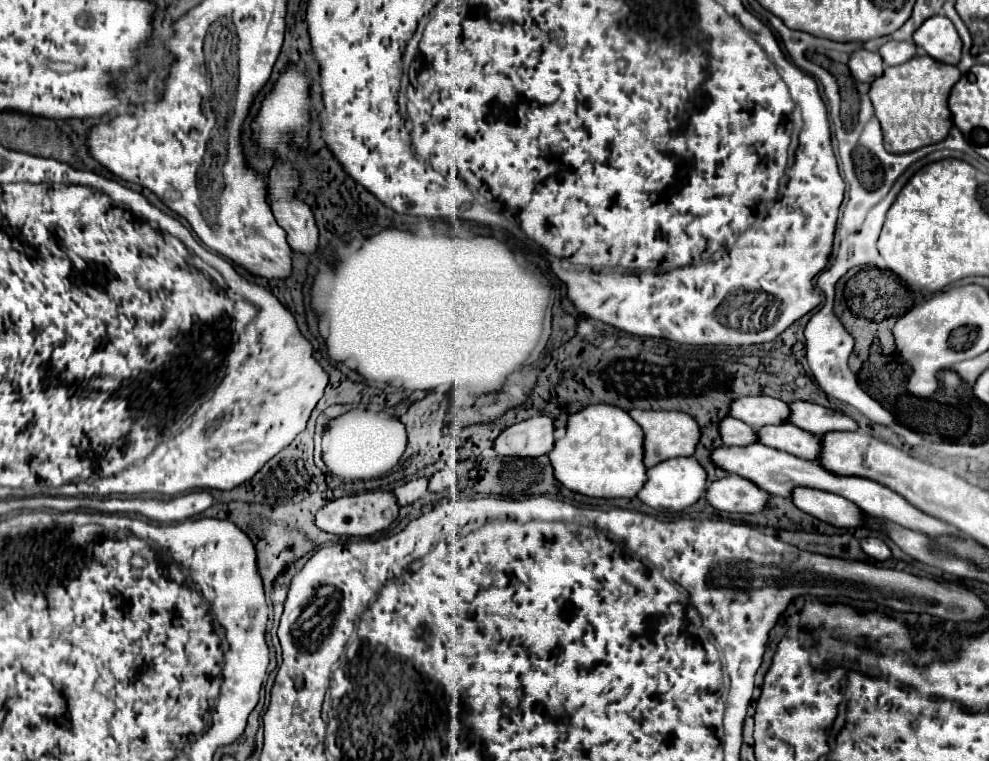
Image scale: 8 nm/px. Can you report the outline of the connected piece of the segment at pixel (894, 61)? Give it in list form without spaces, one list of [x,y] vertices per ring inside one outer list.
[[[889,40],[887,44],[883,44],[879,48],[879,54],[883,58],[883,62],[887,66],[897,66],[897,64],[903,64],[907,60],[911,60],[915,56],[915,44],[913,42],[895,42],[895,40]]]

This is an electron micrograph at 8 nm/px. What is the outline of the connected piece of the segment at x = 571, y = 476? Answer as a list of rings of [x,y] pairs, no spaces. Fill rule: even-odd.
[[[593,404],[569,416],[567,434],[549,454],[557,482],[591,498],[633,498],[647,476],[643,466],[643,430],[631,416],[611,404]]]

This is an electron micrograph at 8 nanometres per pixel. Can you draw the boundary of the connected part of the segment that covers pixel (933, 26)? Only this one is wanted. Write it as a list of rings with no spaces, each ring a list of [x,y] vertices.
[[[943,14],[927,18],[919,26],[919,30],[915,30],[913,40],[931,58],[935,58],[939,62],[957,64],[961,58],[961,38],[959,38],[953,22]]]

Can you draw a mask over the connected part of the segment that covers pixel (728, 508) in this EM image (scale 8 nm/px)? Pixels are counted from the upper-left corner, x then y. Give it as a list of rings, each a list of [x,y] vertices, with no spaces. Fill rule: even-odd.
[[[727,476],[707,486],[707,502],[721,512],[755,514],[765,508],[767,492],[741,476]]]

